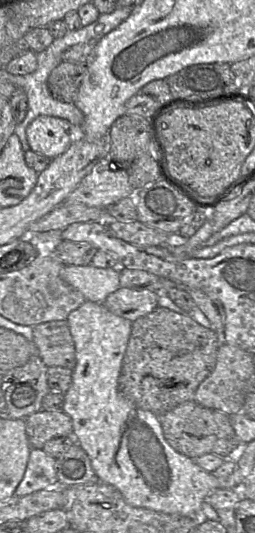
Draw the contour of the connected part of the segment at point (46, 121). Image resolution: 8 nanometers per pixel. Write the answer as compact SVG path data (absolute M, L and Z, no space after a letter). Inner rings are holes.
M40 115L26 128L29 148L48 159L67 150L76 137L76 129L63 118Z

